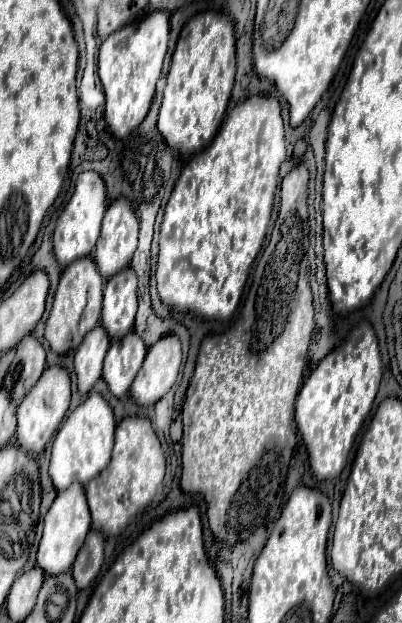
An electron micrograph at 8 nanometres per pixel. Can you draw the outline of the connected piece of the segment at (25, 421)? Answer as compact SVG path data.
M48 367L42 377L38 379L38 383L26 391L26 397L22 399L22 403L18 405L16 441L22 449L40 455L46 447L46 443L50 441L50 437L56 433L56 429L60 427L66 411L70 405L70 375L64 367Z

